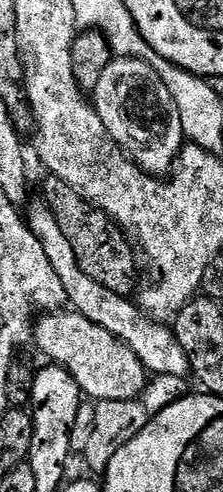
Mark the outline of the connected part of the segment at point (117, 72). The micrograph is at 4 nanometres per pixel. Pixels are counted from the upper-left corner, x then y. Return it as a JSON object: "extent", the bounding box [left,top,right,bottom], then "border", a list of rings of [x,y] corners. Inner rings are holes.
{"extent":[93,58,185,177],"border":[[[112,58],[105,73],[101,73],[101,81],[97,81],[93,102],[113,141],[140,169],[163,177],[174,168],[185,146],[183,118],[177,101],[173,101],[173,93],[169,93],[165,81],[157,77],[153,65],[145,65],[140,59]]]}

